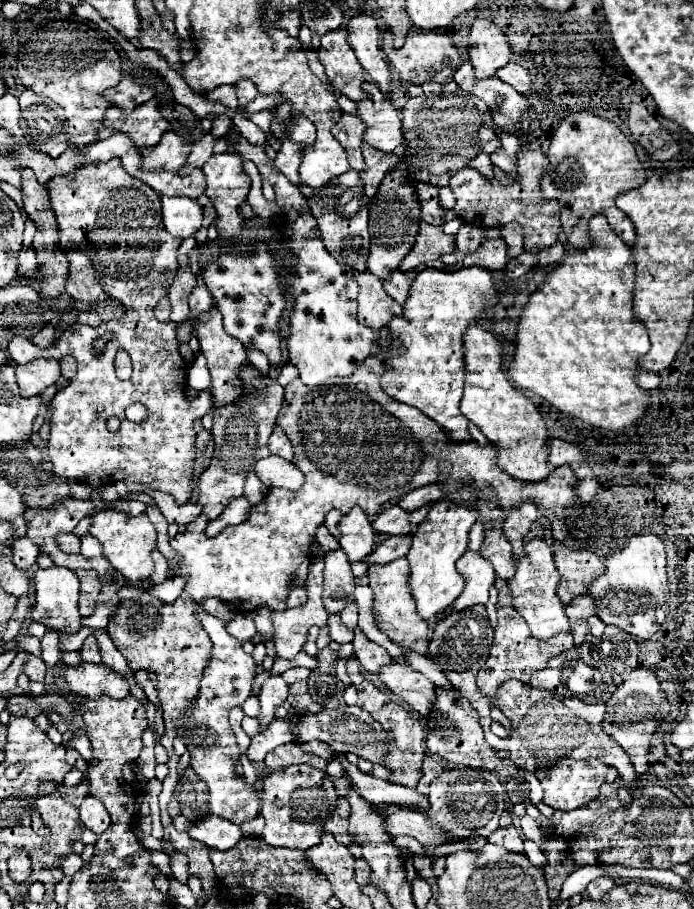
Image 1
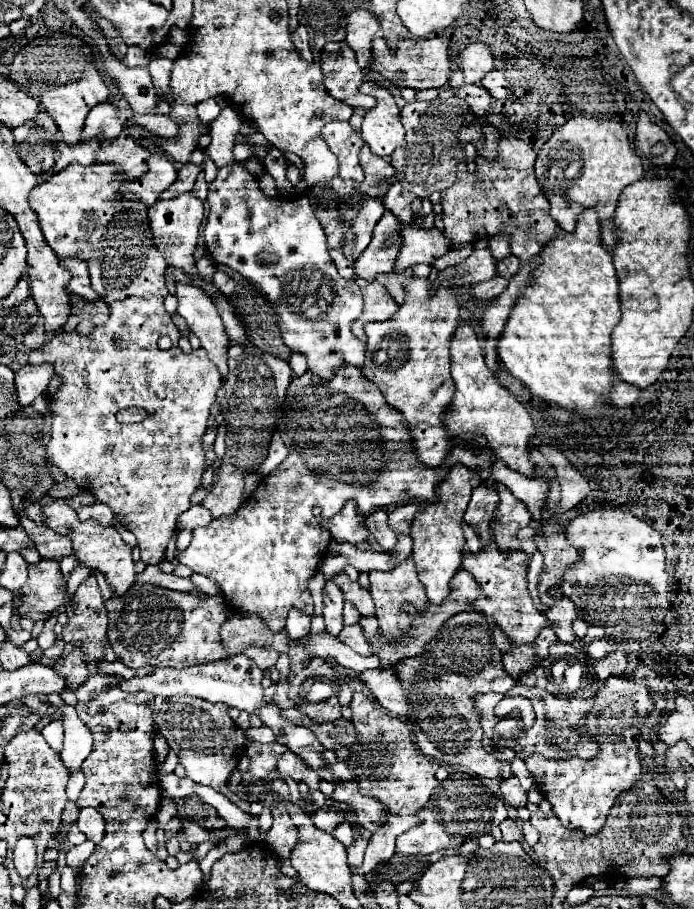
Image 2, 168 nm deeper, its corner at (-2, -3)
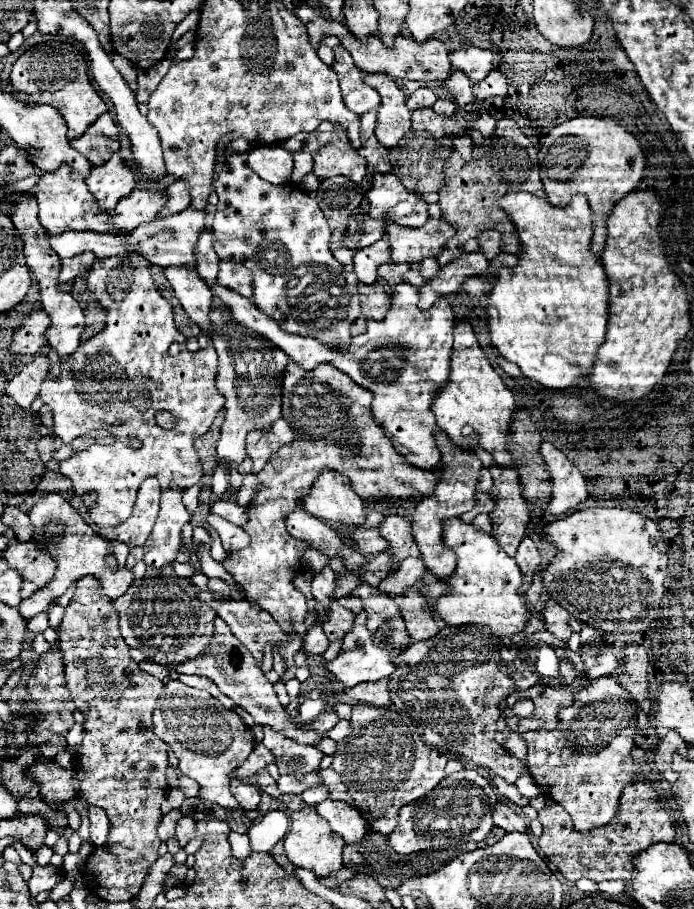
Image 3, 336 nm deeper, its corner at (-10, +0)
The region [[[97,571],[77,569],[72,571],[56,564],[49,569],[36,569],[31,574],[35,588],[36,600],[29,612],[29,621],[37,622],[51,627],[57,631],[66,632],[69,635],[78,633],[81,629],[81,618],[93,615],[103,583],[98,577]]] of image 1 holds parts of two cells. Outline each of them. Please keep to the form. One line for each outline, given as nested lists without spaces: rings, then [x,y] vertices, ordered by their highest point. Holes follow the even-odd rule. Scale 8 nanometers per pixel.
[[[55,564],[49,569],[36,569],[31,577],[36,590],[36,600],[29,612],[29,621],[44,624],[46,627],[66,632],[69,635],[78,633],[81,629],[81,618],[79,612],[77,612],[80,581],[75,571]]]
[[[77,569],[75,573],[80,581],[77,612],[79,612],[80,618],[87,618],[94,613],[103,583],[100,581],[97,571]]]

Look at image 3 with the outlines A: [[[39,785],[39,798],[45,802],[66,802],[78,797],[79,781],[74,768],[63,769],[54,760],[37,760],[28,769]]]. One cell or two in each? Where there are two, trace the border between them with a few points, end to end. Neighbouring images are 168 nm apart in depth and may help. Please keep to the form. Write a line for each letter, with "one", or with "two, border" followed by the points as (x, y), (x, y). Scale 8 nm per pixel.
A: one

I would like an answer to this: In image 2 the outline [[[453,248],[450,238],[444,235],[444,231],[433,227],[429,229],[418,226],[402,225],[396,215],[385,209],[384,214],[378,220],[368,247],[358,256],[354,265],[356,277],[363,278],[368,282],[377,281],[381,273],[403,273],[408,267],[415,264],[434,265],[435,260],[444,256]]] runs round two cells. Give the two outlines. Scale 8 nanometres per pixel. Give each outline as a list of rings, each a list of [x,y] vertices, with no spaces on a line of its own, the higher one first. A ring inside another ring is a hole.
[[[385,209],[373,230],[370,244],[356,260],[356,277],[374,282],[381,273],[394,270],[394,263],[402,247],[402,229],[402,222],[393,212]]]
[[[403,225],[401,233],[402,247],[394,263],[393,272],[403,273],[406,268],[415,264],[432,266],[435,260],[453,248],[450,238],[436,227],[424,229]]]

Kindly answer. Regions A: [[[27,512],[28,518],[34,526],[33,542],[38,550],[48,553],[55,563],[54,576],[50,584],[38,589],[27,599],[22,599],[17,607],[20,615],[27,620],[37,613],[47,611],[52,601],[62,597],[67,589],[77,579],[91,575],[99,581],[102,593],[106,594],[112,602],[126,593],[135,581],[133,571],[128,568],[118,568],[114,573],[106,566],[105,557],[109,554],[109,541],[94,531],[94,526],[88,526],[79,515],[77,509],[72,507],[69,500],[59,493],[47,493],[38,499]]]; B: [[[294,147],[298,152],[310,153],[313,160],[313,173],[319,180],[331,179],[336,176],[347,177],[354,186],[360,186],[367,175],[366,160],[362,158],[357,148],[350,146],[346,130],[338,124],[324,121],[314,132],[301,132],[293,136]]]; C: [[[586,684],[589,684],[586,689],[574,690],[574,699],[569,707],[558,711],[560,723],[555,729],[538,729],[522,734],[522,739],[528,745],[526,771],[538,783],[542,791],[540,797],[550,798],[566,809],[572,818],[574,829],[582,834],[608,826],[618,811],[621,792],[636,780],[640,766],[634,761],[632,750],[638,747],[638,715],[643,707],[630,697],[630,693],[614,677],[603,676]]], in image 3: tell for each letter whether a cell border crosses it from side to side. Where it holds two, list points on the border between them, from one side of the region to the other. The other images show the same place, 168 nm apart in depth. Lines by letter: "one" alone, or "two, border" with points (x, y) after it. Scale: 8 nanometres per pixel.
A: one
B: one
C: one

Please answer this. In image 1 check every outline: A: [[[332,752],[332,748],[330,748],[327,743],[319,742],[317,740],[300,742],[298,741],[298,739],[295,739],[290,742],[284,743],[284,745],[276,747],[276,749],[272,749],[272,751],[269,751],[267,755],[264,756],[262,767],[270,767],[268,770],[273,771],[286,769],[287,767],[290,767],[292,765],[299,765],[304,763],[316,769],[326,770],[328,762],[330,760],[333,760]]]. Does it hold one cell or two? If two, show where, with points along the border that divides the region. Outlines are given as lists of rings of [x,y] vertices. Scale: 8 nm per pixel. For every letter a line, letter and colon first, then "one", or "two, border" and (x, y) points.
A: two, border (301, 742), (300, 746), (305, 752), (318, 754), (328, 761)

